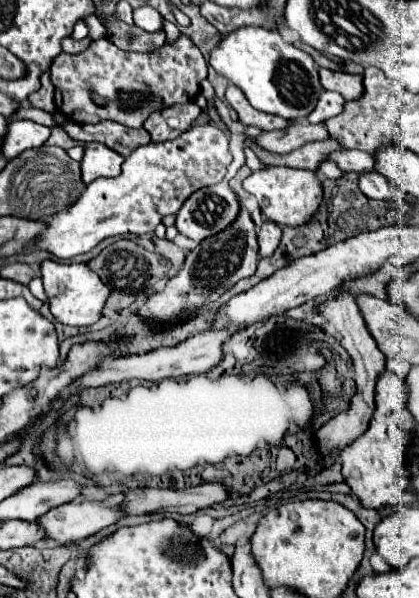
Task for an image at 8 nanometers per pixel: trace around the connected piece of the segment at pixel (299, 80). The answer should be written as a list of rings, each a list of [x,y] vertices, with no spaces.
[[[243,27],[223,37],[213,49],[209,63],[217,73],[237,85],[257,111],[283,119],[305,119],[315,109],[317,95],[323,91],[311,55],[285,43],[279,33],[263,27]]]

